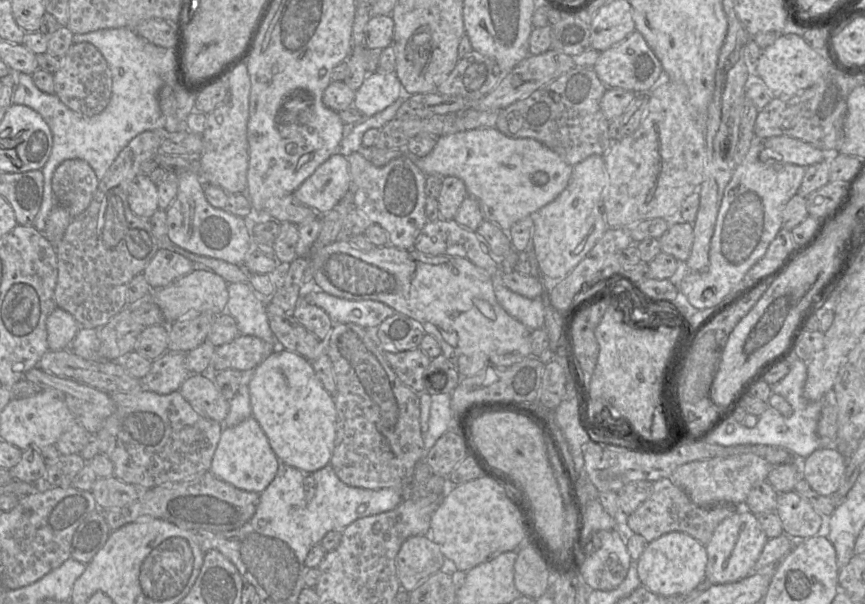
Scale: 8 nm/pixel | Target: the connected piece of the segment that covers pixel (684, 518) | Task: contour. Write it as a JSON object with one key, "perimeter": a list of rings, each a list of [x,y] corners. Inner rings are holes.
{"perimeter":[[[661,478],[653,482],[651,495],[633,513],[623,518],[623,527],[629,533],[643,536],[647,542],[663,534],[678,531],[687,533],[701,544],[707,545],[719,523],[737,511],[740,511],[737,509],[737,504],[697,506],[670,478]]]}

